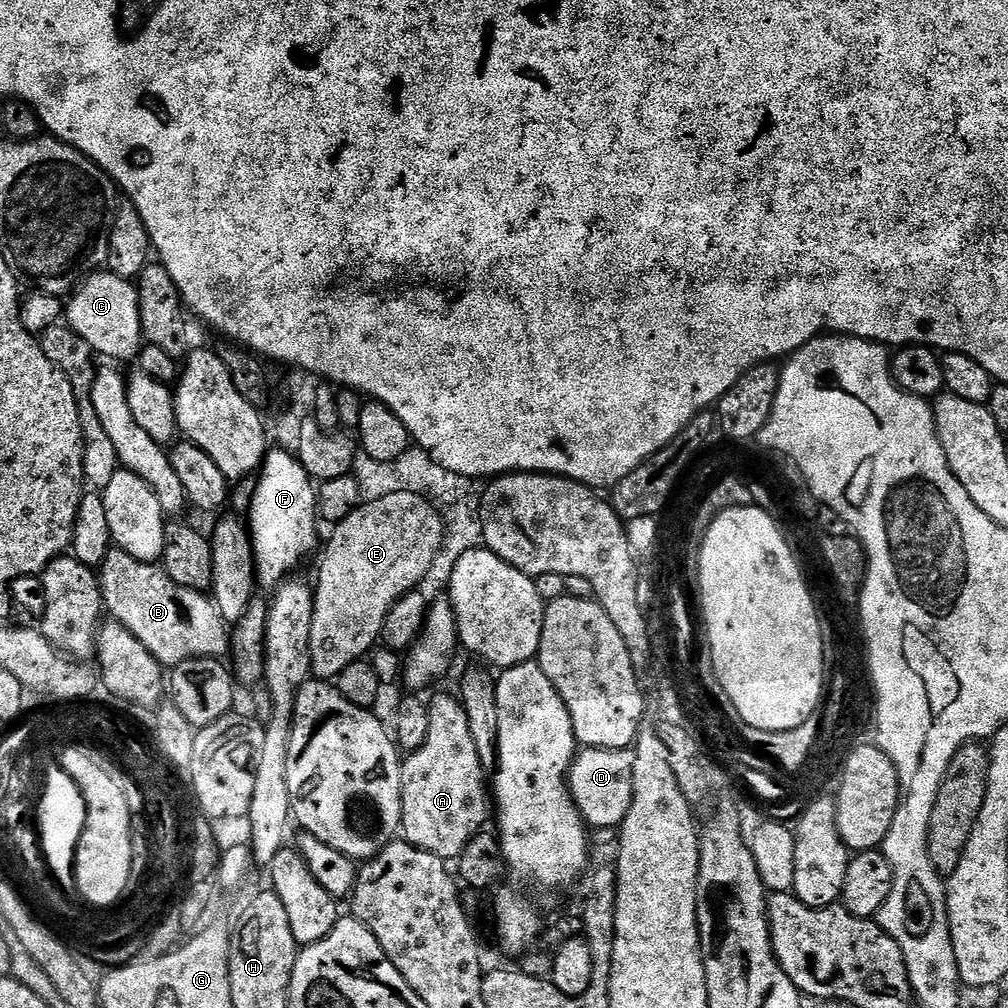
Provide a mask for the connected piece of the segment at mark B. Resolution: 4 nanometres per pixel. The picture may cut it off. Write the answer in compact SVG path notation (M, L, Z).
M113 547L99 565L98 579L107 615L126 626L161 666L175 666L199 656L229 655L230 625L222 618L216 601L211 595L174 582L159 563L147 564Z

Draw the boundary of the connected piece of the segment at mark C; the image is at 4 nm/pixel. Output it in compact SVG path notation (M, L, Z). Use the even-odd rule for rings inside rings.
M110 270L93 272L71 293L66 304L66 320L92 347L93 353L109 356L109 361L135 361L142 347L140 294L131 280L123 280Z

